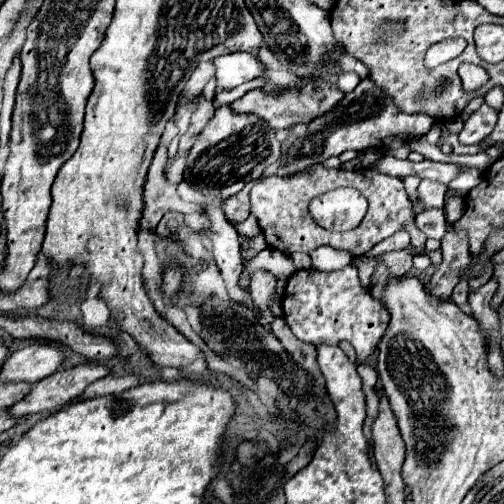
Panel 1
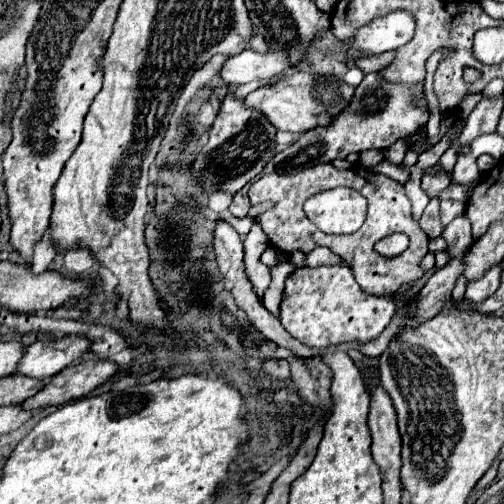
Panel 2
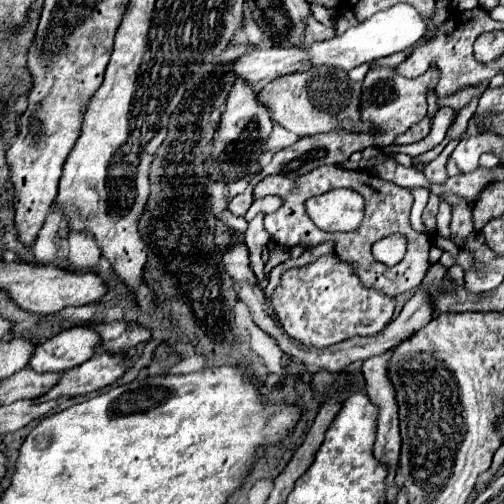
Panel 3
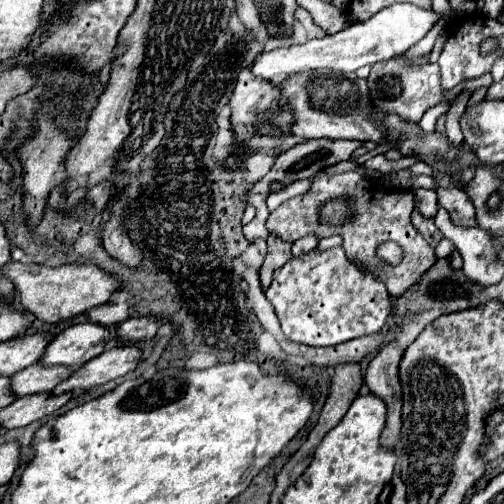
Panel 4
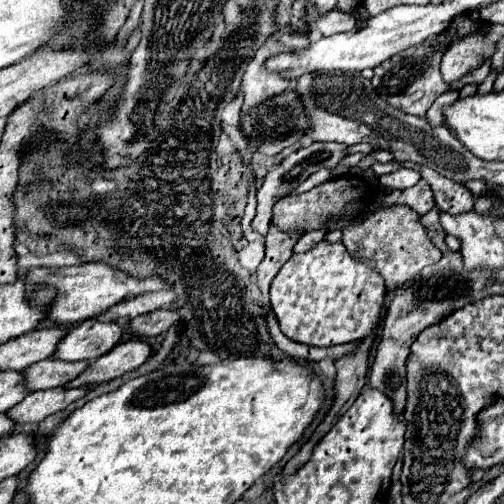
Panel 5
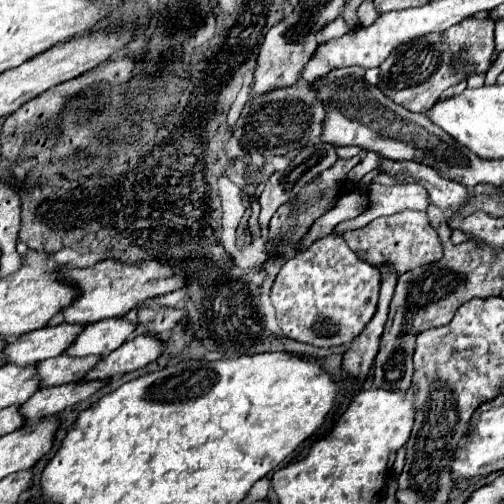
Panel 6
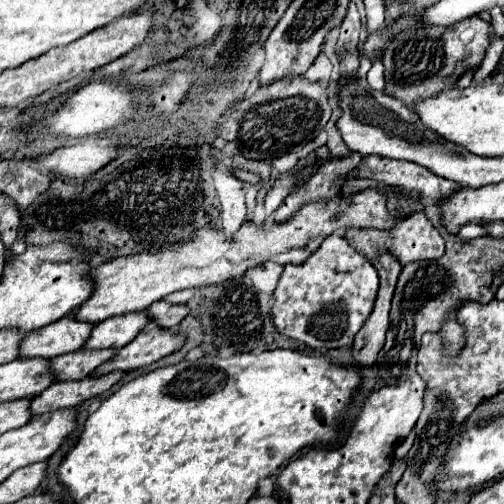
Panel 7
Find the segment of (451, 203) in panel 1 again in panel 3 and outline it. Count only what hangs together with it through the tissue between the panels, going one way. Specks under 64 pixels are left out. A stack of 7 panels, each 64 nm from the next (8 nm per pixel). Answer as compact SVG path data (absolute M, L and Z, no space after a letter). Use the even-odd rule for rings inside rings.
M440 202L440 212L438 212L438 234L444 236L444 238L450 238L450 218L452 218L452 206L448 202Z

